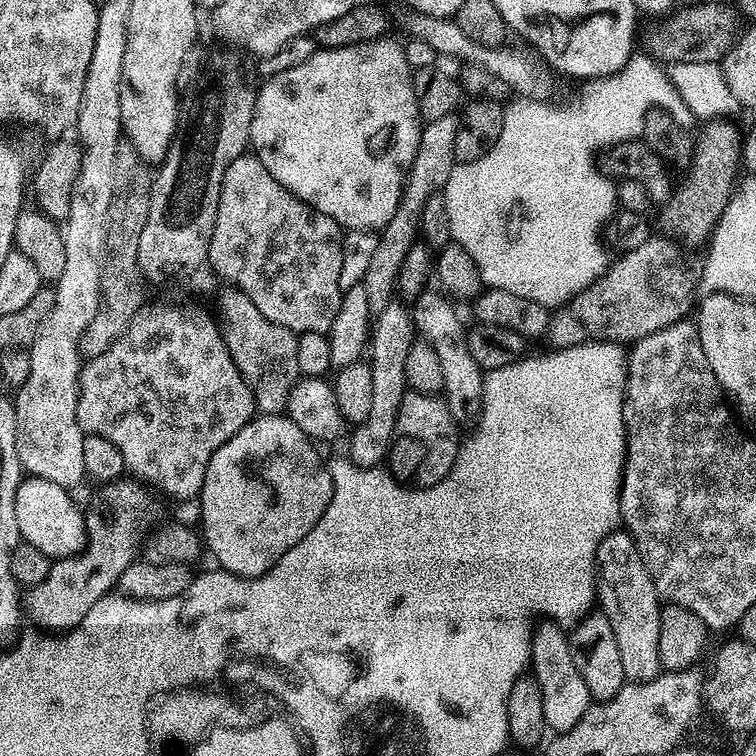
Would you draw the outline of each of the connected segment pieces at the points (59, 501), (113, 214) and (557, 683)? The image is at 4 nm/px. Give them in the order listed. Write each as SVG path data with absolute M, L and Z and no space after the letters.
M28 476L21 480L16 487L16 497L14 498L14 515L18 517L18 530L21 541L30 546L35 546L37 550L42 550L53 561L64 560L67 556L77 556L88 543L89 529L84 528L84 516L80 513L78 505L72 501L73 493L69 489L58 486L54 482L46 482L46 478Z
M121 142L114 154L114 194L108 211L108 237L104 249L104 269L100 279L100 305L98 314L86 326L86 334L80 339L80 355L91 358L110 350L124 333L126 326L145 307L146 281L138 266L138 238L142 238L142 226L146 226L150 168L134 150L134 146Z
M555 622L535 625L530 668L542 686L542 711L546 714L547 727L556 734L574 730L593 698L590 690L586 690L586 682L582 682L582 674L578 674L578 666L574 666L574 658L570 658L568 636L561 625Z

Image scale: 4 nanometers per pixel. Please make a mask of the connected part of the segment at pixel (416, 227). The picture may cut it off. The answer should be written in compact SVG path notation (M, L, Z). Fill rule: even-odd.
M453 114L446 118L429 120L421 127L418 154L414 154L414 162L408 169L400 193L400 205L394 218L390 218L390 222L379 233L378 250L374 250L374 258L362 281L366 298L370 298L370 310L374 314L386 310L389 301L394 298L396 279L402 262L420 236L420 211L422 206L426 206L426 198L437 195L443 189L446 178L450 178L450 170L457 164L454 158L454 138L458 138L459 125L459 115Z

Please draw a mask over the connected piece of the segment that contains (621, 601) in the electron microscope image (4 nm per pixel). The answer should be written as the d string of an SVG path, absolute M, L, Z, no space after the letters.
M617 530L602 538L596 551L596 567L598 608L607 616L610 626L614 626L625 681L629 684L650 682L662 671L658 658L658 622L662 601L654 590L652 575L638 554L634 538L627 530Z

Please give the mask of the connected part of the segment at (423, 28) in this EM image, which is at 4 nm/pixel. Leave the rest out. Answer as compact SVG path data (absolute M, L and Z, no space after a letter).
M405 7L404 13L400 16L400 24L409 33L411 39L424 40L427 46L436 51L437 57L457 56L458 59L464 60L465 65L481 68L490 74L494 74L494 78L502 78L502 82L506 82L506 86L517 97L527 98L529 100L547 101L548 96L552 92L553 77L549 74L542 74L539 68L527 56L527 51L519 52L516 48L508 48L509 46L501 46L491 48L490 46L482 46L482 42L474 42L462 31L462 26L458 26L458 22L451 16L431 16L425 12L417 12L416 9Z

